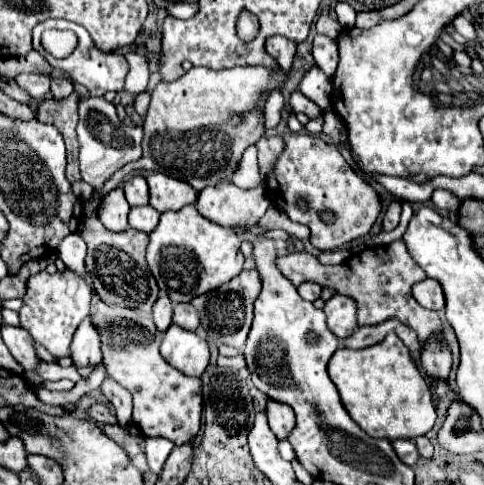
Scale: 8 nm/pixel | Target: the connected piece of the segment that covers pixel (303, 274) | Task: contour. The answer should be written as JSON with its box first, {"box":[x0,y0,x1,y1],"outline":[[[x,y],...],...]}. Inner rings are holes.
{"box":[276,240,442,344],"outline":[[[396,240],[396,250],[392,250],[392,246],[394,244],[378,246],[378,252],[372,250],[372,248],[366,248],[366,250],[362,250],[362,254],[354,254],[346,262],[342,262],[338,266],[324,266],[324,264],[318,262],[316,256],[312,256],[308,252],[286,254],[284,258],[276,258],[278,260],[276,264],[278,264],[278,270],[294,286],[298,286],[298,284],[302,284],[306,280],[312,280],[312,282],[318,282],[320,286],[334,288],[338,294],[352,296],[356,300],[356,304],[358,304],[358,324],[360,326],[380,324],[382,320],[398,318],[406,326],[414,328],[418,332],[420,344],[424,344],[426,338],[432,332],[442,330],[438,312],[430,312],[430,310],[422,308],[414,300],[412,290],[410,290],[412,284],[424,280],[426,274],[422,272],[422,268],[418,268],[418,264],[414,264],[414,260],[406,252],[406,244],[402,244],[402,240]]]}

